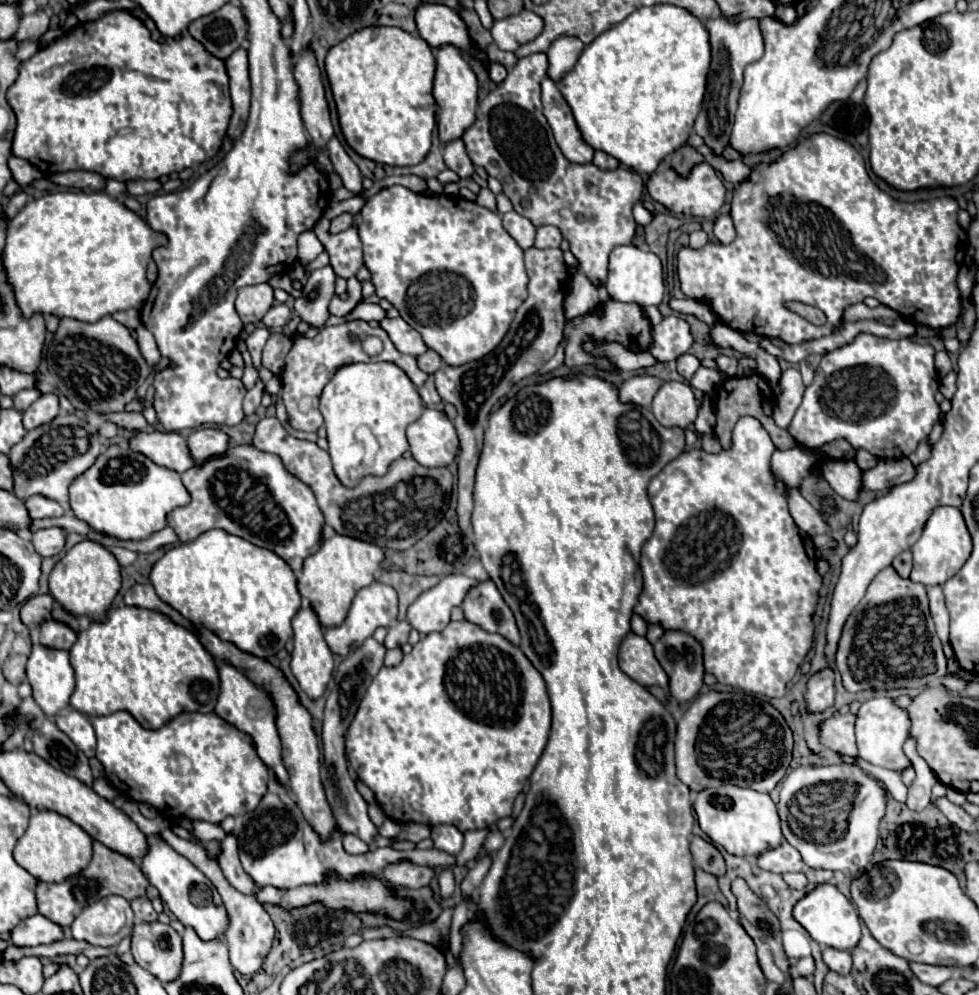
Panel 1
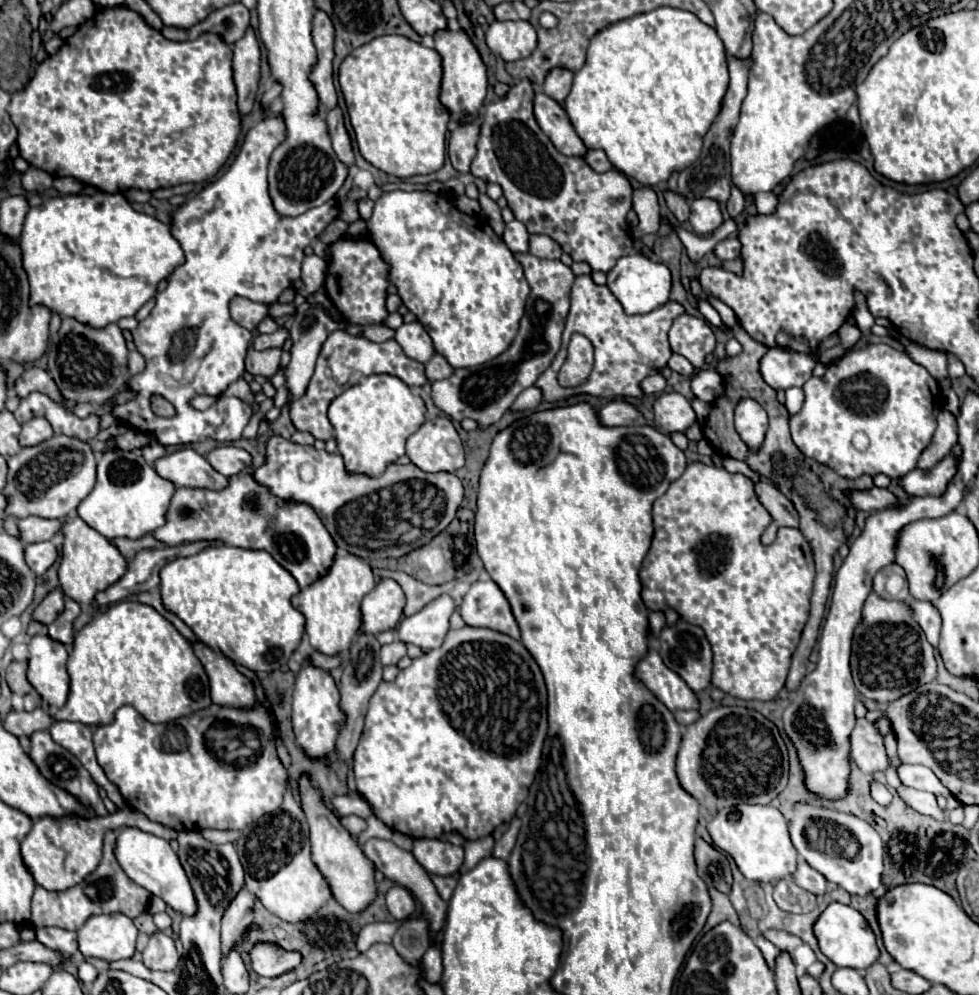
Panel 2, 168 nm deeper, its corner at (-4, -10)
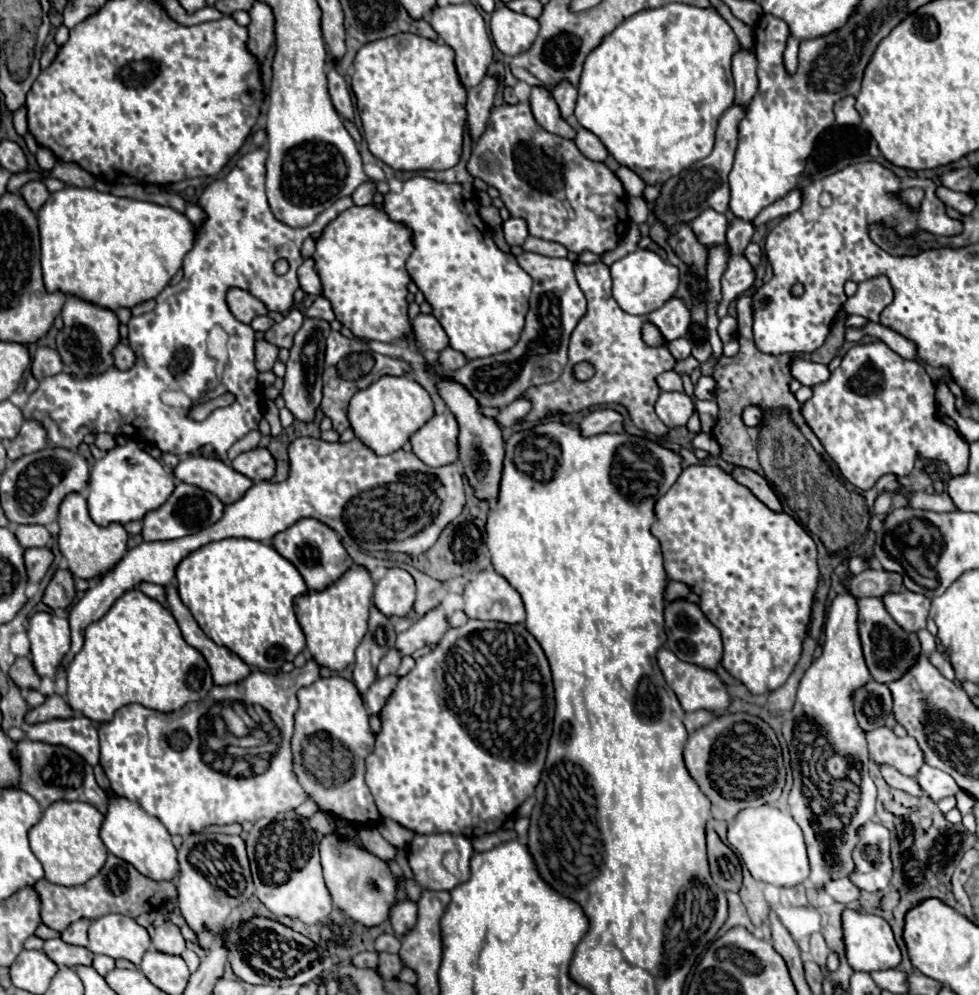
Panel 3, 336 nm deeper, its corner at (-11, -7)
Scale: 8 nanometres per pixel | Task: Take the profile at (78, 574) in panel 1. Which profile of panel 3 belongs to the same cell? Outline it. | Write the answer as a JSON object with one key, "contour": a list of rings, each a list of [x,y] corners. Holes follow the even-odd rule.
{"contour":[[[68,493],[58,509],[58,525],[60,525],[60,535],[58,535],[58,547],[60,553],[66,557],[68,567],[74,577],[82,579],[92,579],[96,575],[104,575],[108,569],[112,569],[126,553],[126,539],[128,533],[120,523],[110,523],[106,527],[96,525],[86,507],[86,499],[82,493]]]}

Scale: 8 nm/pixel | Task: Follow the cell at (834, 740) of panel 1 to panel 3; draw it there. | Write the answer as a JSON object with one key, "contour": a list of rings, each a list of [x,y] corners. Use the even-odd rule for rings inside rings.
{"contour":[[[880,727],[876,731],[866,733],[866,739],[870,757],[878,765],[892,765],[906,777],[916,777],[920,767],[924,765],[924,753],[918,741],[910,735],[896,737],[892,729]]]}

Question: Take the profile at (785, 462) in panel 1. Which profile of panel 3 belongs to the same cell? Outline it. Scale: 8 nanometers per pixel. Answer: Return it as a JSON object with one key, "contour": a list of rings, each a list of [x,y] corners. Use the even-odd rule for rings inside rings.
{"contour":[[[696,433],[694,439],[692,439],[692,445],[694,445],[694,449],[704,449],[704,451],[708,451],[712,457],[718,457],[718,453],[720,453],[716,441],[714,441],[712,435],[708,435],[708,433]]]}

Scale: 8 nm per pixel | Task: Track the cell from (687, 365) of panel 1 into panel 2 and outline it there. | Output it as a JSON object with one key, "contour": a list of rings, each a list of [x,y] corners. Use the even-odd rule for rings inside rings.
{"contour":[[[673,354],[667,366],[669,366],[669,368],[671,368],[673,372],[679,372],[681,376],[691,376],[691,374],[695,372],[695,368],[691,366],[691,362],[689,362],[687,358],[683,358],[683,356],[679,356],[679,354]]]}

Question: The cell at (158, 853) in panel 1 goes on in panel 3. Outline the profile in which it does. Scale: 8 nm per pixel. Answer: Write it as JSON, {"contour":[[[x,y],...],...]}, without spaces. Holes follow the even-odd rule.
{"contour":[[[112,793],[108,797],[108,811],[100,827],[100,839],[104,841],[110,853],[132,863],[142,875],[148,875],[150,879],[156,881],[164,881],[164,879],[176,881],[178,863],[176,863],[176,849],[170,841],[170,833],[154,815],[146,813],[140,807],[140,803],[130,801],[118,793]]]}

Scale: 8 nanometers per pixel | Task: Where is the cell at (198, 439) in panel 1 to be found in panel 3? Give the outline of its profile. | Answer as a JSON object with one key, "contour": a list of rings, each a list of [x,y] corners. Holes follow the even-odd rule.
{"contour":[[[258,447],[258,449],[252,449],[252,451],[248,451],[248,453],[238,455],[238,457],[232,461],[232,467],[234,467],[238,473],[250,477],[254,483],[268,481],[268,479],[272,479],[274,473],[276,473],[276,461],[274,461],[274,457],[270,455],[268,449],[260,449],[260,447]]]}

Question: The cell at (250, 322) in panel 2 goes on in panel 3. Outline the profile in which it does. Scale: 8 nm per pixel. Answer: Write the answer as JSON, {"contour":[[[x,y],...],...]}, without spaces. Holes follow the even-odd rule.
{"contour":[[[230,289],[226,293],[226,303],[228,303],[232,315],[242,323],[250,323],[254,317],[268,313],[264,303],[260,303],[254,295],[250,295],[244,289]]]}

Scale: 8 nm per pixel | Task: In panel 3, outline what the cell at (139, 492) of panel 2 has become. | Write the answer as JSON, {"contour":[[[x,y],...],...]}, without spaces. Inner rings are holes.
{"contour":[[[126,441],[94,463],[88,483],[88,511],[98,525],[126,525],[128,521],[140,521],[148,511],[166,503],[172,491],[174,479],[162,463],[140,449],[136,441]]]}

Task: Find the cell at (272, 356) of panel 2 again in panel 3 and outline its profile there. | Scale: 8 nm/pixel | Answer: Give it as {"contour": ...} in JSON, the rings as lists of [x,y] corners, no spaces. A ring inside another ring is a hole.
{"contour":[[[266,339],[256,341],[256,369],[258,371],[272,371],[274,361],[278,359],[278,347],[272,347]]]}

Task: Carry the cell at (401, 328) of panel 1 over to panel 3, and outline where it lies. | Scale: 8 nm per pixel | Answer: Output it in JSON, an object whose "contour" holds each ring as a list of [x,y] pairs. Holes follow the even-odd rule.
{"contour":[[[420,313],[412,321],[412,329],[414,329],[416,347],[420,351],[440,353],[444,347],[448,347],[448,335],[446,335],[446,331],[442,329],[442,325],[438,323],[438,319],[434,315]]]}

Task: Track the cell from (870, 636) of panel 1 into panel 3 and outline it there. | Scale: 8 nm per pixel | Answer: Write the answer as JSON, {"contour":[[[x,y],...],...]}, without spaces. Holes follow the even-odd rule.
{"contour":[[[876,597],[856,599],[858,605],[858,633],[862,639],[864,659],[874,679],[880,679],[880,683],[890,683],[892,679],[900,679],[912,663],[916,663],[916,657],[922,653],[916,633],[906,633],[902,627],[896,627],[896,621],[884,611],[884,603]]]}

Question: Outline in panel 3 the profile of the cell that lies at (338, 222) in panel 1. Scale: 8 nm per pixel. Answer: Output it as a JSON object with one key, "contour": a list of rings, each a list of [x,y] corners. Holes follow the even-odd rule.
{"contour":[[[364,181],[364,183],[352,193],[352,199],[354,199],[356,205],[368,205],[368,203],[372,203],[374,191],[376,191],[374,183],[372,183],[372,181]]]}

